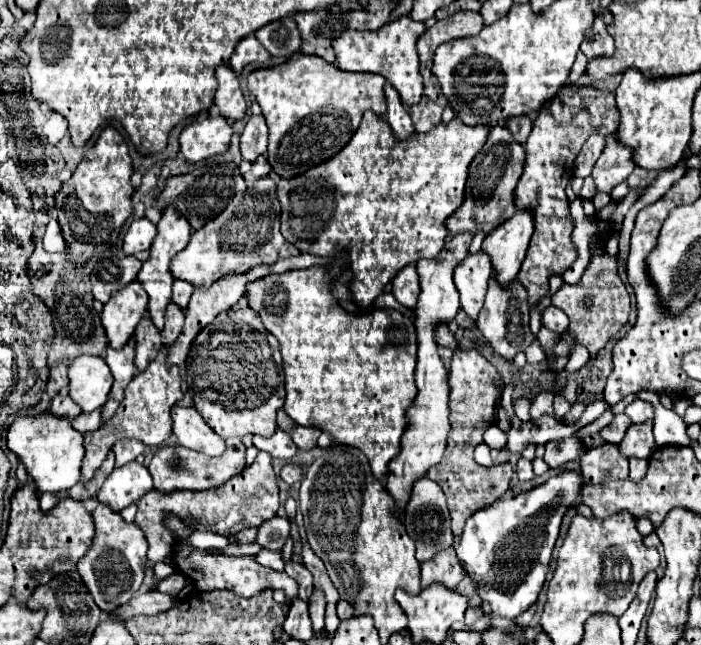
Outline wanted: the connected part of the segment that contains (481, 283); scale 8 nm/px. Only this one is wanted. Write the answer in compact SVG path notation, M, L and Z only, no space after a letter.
M482 252L468 254L454 270L454 284L460 292L462 310L472 318L476 318L482 308L488 278L492 272L494 268L490 266L490 256Z

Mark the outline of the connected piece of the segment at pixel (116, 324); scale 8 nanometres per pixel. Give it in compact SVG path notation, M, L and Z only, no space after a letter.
M130 282L130 286L124 286L104 304L104 310L100 314L108 344L112 348L122 348L126 340L134 334L136 324L146 314L148 306L148 294L142 290L142 284Z

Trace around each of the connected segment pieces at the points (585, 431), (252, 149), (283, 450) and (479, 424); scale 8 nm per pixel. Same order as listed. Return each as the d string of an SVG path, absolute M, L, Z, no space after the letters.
M608 408L608 410L606 410L606 412L604 412L604 414L602 414L602 416L596 420L596 422L592 422L591 424L581 428L577 432L576 436L583 440L588 435L598 433L598 430L602 430L602 428L604 428L604 426L606 426L606 424L612 420L612 418L614 418L614 414L612 414L612 408Z
M250 116L242 136L240 136L240 150L244 160L256 160L260 154L266 154L268 146L268 126L266 120L260 116Z
M276 430L270 438L258 438L254 436L254 446L258 450L266 450L272 454L272 458L284 458L290 460L296 454L296 446L292 442L292 438L284 432L284 430Z
M470 348L470 350L460 350L452 356L450 362L450 372L448 372L448 386L450 386L450 434L448 434L448 444L442 456L442 462L438 462L436 466L432 466L426 476L430 480L434 480L446 494L448 500L448 510L450 510L450 518L452 518L452 530L456 536L462 534L464 530L464 522L478 512L480 508L486 508L488 504L496 502L508 488L510 488L510 478L512 478L512 466L506 464L496 464L492 468L484 468L480 464L474 462L474 448L482 442L482 434L488 430L488 426L492 426L496 422L496 410L498 410L498 402L500 402L500 390L494 386L494 380L500 376L500 372L494 368L492 362L488 362L478 350Z

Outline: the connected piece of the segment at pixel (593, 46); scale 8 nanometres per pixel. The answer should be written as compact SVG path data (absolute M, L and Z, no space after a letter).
M600 16L594 18L594 26L590 30L590 38L586 38L582 42L580 50L588 56L588 60L592 60L594 56L600 56L600 54L612 54L614 52L614 42L612 42L610 34L606 32L606 24L602 22Z

